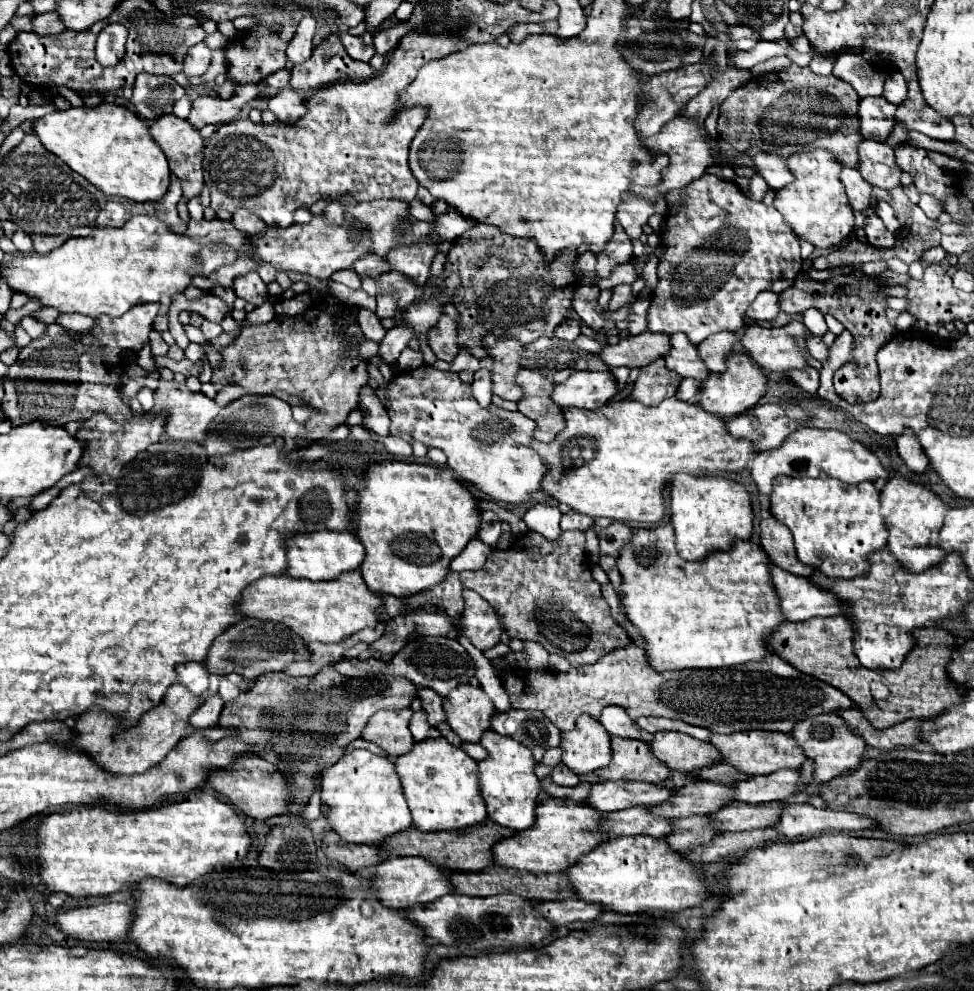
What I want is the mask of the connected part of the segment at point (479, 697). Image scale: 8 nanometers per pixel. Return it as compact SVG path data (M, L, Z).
M458 685L444 697L446 723L468 743L478 743L482 733L488 731L492 711L494 705L480 687Z

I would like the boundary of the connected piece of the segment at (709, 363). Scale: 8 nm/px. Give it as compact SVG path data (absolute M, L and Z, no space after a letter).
M716 333L698 345L698 355L710 373L722 373L726 369L726 357L732 345L738 341L736 333Z

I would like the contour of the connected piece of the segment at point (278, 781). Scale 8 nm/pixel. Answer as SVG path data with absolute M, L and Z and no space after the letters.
M242 753L226 769L212 771L208 775L206 783L218 795L226 797L238 811L242 811L244 815L248 815L252 819L258 819L258 821L274 817L274 815L282 815L288 807L286 795L290 793L290 787L286 787L284 777L274 769L272 763L260 759L254 753Z

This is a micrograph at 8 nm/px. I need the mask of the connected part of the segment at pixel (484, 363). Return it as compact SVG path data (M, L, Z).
M462 351L462 353L458 353L458 355L454 357L454 361L450 363L450 369L448 369L448 371L452 371L452 373L460 373L460 371L464 371L464 369L468 369L468 371L488 369L488 371L490 371L490 367L492 367L490 357L484 357L484 359L474 359L468 351Z

